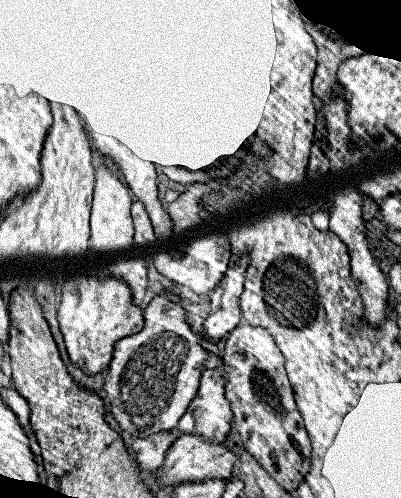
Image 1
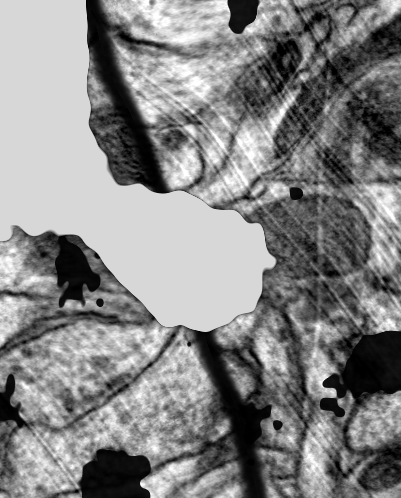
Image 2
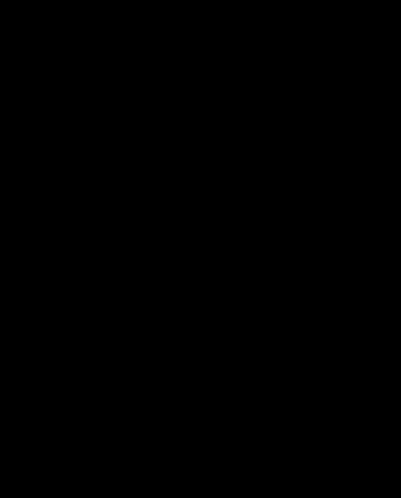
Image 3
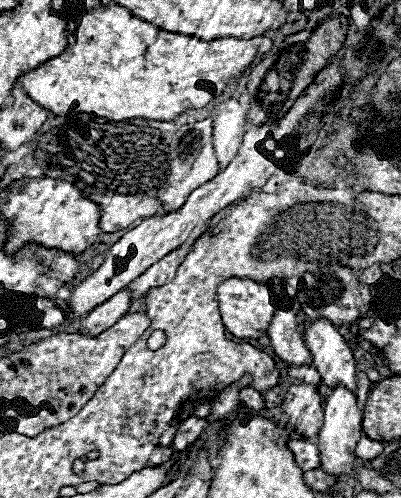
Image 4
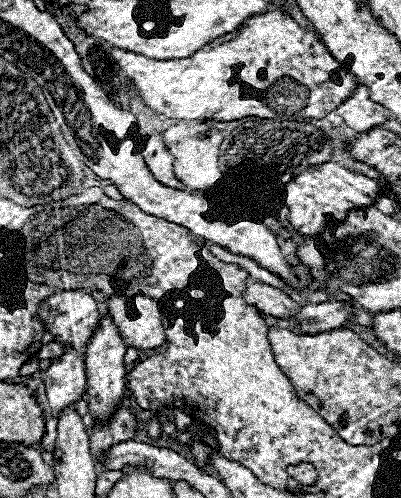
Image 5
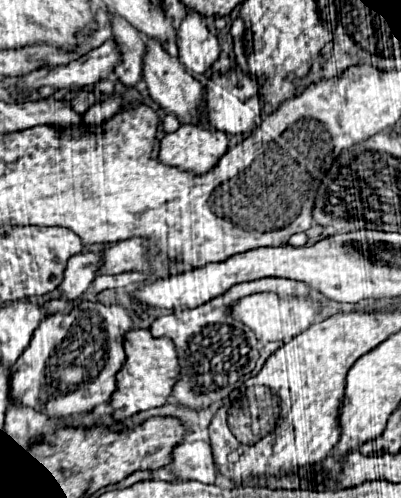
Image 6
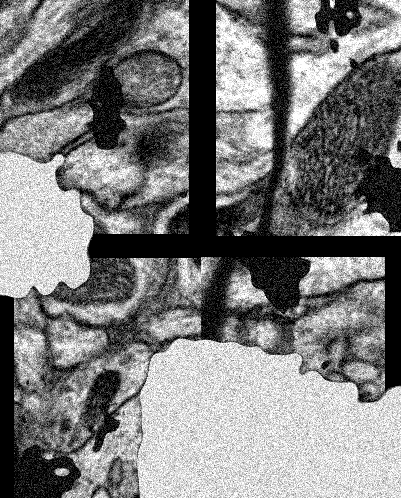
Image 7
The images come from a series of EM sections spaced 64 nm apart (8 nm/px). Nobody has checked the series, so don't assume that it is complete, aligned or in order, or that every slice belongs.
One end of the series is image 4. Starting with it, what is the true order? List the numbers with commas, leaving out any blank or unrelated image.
4, 2, 5, 6, 1, 7

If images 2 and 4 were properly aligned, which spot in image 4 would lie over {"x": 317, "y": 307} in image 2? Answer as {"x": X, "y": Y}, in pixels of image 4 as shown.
{"x": 328, "y": 295}

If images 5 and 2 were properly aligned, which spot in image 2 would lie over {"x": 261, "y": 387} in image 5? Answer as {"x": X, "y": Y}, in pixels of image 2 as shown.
{"x": 171, "y": 378}

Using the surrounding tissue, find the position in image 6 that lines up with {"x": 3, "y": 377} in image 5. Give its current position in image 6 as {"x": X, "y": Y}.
{"x": 248, "y": 6}

